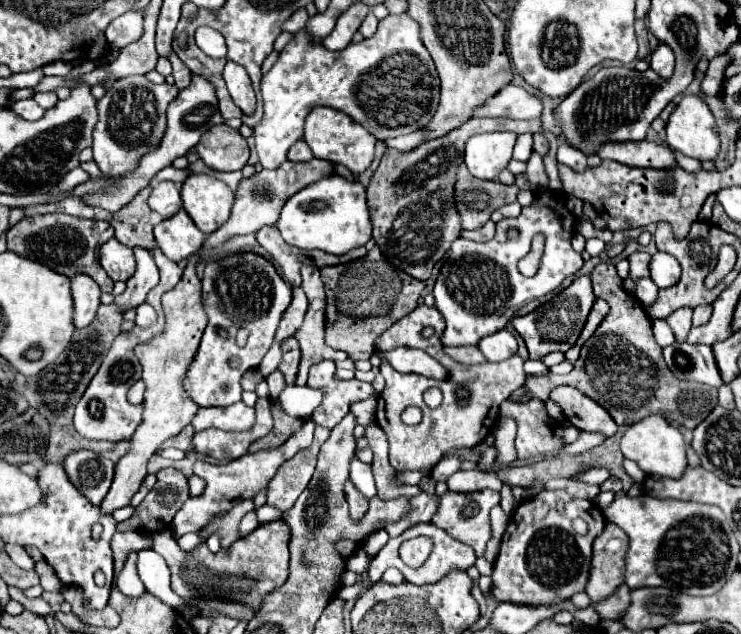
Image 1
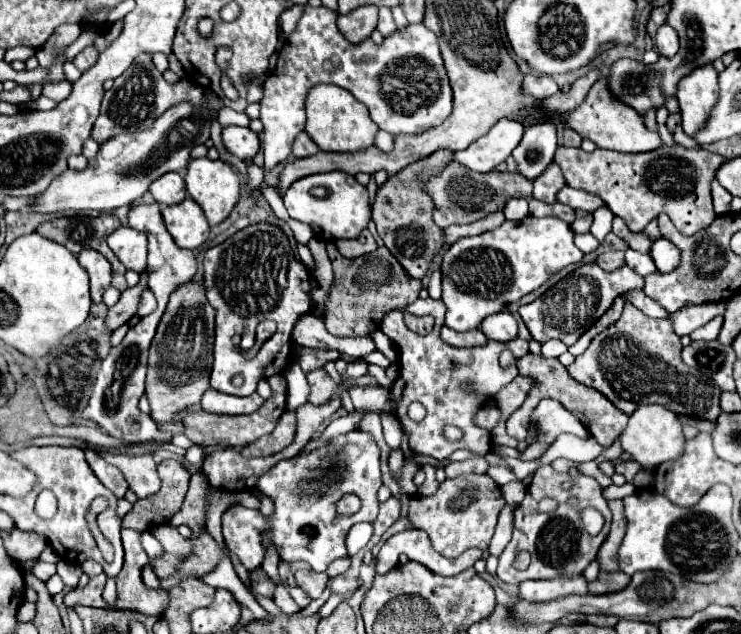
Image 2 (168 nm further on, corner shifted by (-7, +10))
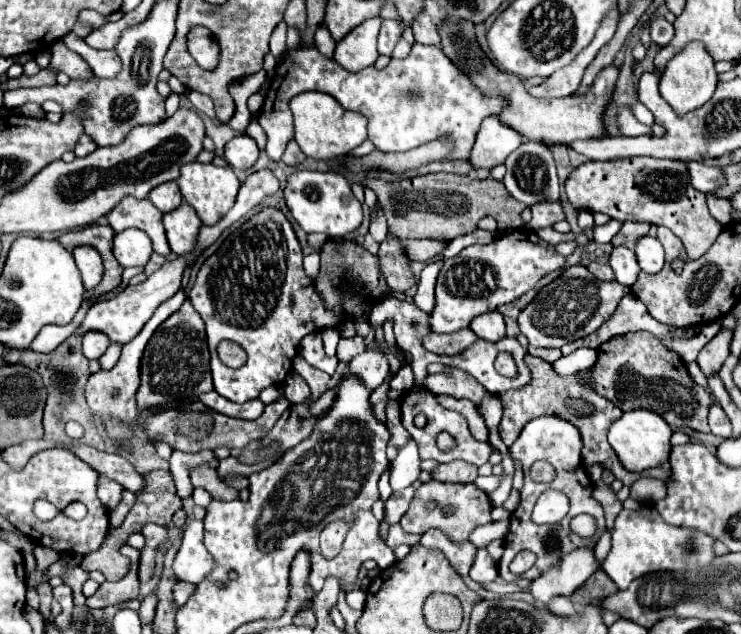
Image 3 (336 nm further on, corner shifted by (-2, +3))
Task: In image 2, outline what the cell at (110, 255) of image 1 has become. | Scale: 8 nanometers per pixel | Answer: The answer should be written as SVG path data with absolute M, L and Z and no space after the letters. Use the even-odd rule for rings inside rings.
M119 227L115 233L109 235L107 243L127 269L143 273L143 269L147 265L147 237L145 237L145 233L135 231L131 227Z

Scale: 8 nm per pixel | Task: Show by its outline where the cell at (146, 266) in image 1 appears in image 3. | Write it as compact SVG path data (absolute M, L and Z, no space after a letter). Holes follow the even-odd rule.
M92 330L84 336L82 340L82 348L84 348L84 356L88 356L88 360L94 360L94 358L100 358L106 348L110 346L110 338L104 334L104 332L98 332L98 330Z

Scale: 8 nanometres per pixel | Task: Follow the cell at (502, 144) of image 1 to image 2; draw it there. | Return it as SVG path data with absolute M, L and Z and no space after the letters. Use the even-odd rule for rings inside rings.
M501 119L491 127L487 135L473 141L473 145L469 145L463 151L453 153L453 161L473 171L489 173L511 155L511 151L519 145L523 137L523 131L525 129L521 123Z

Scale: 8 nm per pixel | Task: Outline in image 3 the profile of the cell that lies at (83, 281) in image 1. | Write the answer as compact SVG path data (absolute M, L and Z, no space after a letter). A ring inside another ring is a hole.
M80 246L80 248L74 248L74 260L76 260L76 266L82 274L82 280L84 280L84 288L86 290L92 290L96 288L100 282L102 282L102 276L104 276L104 268L102 268L102 258L100 254L90 248L90 246Z

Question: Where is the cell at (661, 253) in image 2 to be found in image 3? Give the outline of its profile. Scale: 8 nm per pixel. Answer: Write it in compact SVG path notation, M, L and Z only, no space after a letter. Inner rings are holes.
M642 236L636 244L636 256L638 256L642 272L646 274L656 274L664 266L664 248L658 238Z

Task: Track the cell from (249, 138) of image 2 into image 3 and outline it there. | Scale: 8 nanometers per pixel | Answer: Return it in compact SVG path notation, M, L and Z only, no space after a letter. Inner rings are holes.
M234 136L226 146L224 146L224 160L232 166L232 168L252 168L254 162L258 160L258 146L256 142L246 136Z

